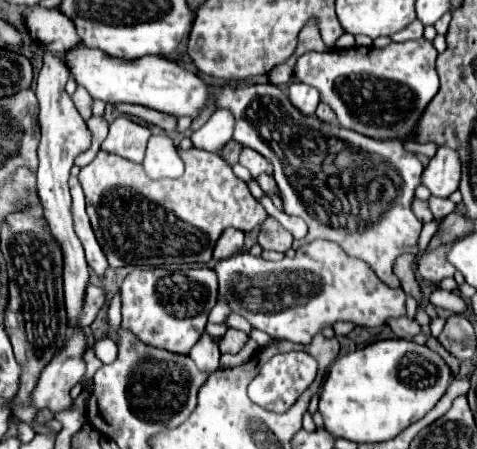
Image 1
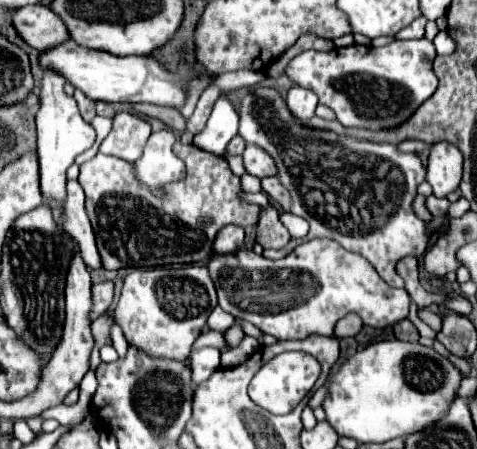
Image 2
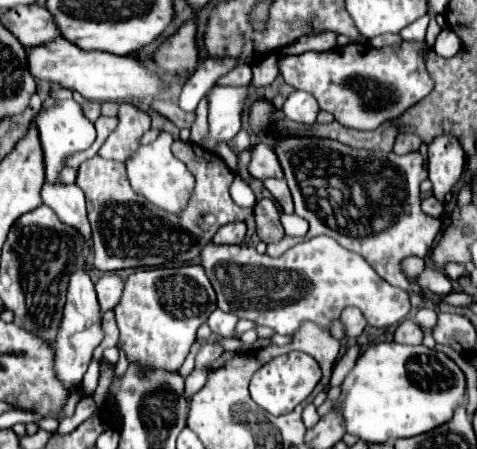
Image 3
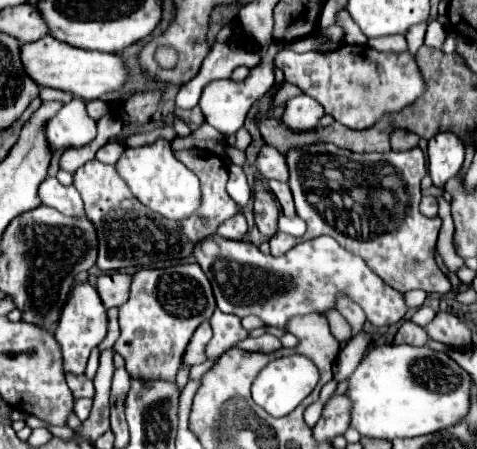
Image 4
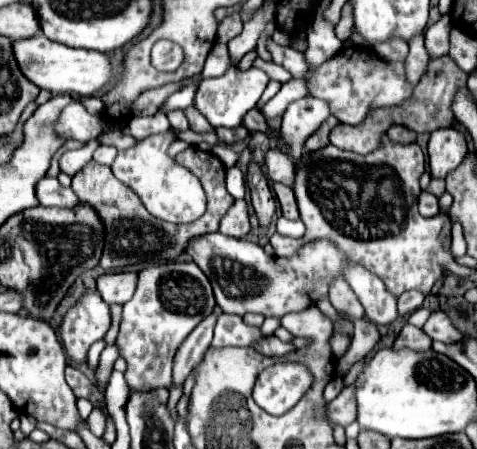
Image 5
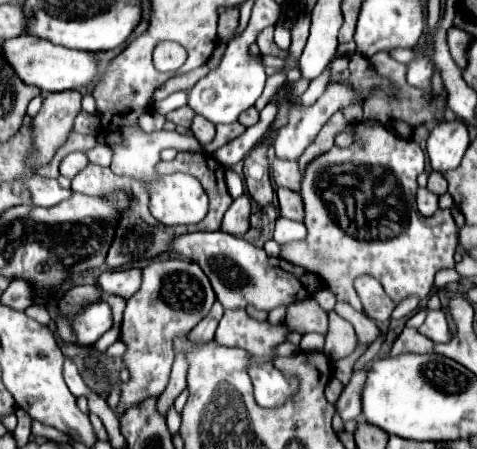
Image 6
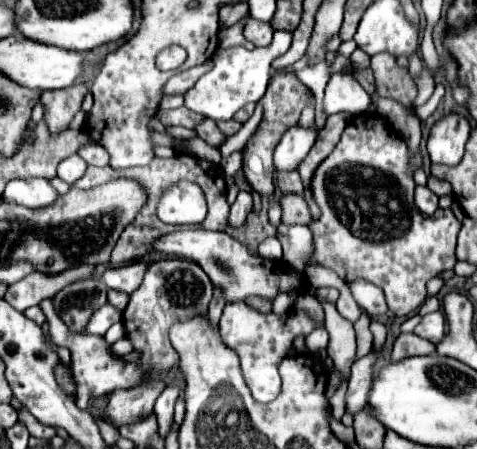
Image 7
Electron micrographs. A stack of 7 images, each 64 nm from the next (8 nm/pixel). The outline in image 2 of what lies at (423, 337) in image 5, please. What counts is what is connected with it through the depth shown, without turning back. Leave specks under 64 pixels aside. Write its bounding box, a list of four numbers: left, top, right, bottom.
[394,320,418,342]

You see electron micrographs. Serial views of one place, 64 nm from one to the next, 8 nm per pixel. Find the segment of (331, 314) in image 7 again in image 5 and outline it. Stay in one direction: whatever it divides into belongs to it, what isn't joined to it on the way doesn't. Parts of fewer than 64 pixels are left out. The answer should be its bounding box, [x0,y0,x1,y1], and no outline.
[332,332,350,358]

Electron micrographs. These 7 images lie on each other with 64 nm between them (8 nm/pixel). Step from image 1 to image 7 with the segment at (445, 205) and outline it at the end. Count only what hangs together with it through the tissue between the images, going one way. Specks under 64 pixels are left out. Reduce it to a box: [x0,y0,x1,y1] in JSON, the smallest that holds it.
[416,186,438,216]

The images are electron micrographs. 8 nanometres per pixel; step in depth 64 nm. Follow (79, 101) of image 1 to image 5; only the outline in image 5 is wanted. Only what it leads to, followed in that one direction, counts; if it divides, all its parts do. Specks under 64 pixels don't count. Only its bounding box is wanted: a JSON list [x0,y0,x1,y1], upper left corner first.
[82,96,104,116]

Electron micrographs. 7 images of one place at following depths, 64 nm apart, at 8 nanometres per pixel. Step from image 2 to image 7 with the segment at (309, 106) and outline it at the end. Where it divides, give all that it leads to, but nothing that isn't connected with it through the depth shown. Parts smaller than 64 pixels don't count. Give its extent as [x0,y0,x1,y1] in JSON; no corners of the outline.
[274,74,370,170]

